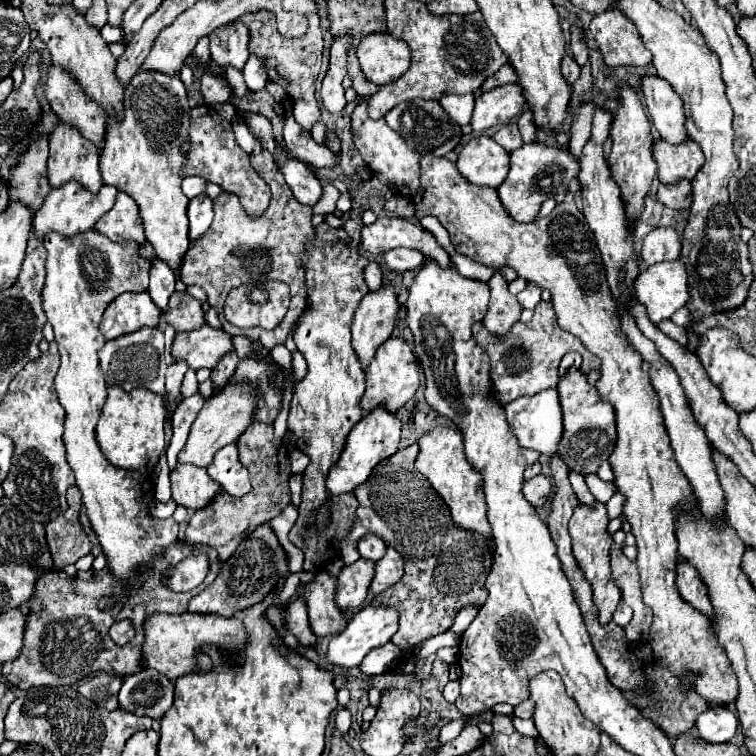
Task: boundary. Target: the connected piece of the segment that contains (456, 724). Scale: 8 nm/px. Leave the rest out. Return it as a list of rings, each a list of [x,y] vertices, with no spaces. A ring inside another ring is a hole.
[[[474,715],[473,717],[463,717],[458,720],[452,720],[446,724],[440,731],[439,746],[432,749],[429,754],[435,755],[445,743],[454,740],[461,733],[463,727],[476,717],[477,715]]]

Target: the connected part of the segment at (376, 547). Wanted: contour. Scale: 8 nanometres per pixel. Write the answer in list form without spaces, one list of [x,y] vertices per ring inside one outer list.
[[[366,534],[358,540],[358,550],[360,550],[360,556],[364,558],[370,558],[370,560],[380,560],[386,552],[386,544],[380,536],[376,534]]]

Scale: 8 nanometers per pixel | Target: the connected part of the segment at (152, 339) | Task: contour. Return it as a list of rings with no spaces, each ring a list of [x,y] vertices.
[[[140,328],[128,336],[108,340],[98,350],[98,358],[100,358],[100,370],[102,370],[108,386],[120,386],[128,392],[134,388],[152,390],[162,396],[164,408],[168,411],[164,382],[164,374],[166,374],[164,332],[160,332],[158,328]]]

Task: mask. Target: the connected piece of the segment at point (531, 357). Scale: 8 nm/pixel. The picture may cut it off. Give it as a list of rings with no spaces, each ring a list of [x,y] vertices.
[[[540,302],[534,308],[534,316],[530,322],[516,322],[506,336],[492,336],[484,328],[482,322],[472,326],[476,342],[484,342],[484,350],[490,354],[490,374],[494,384],[494,394],[502,404],[508,404],[520,396],[530,396],[546,388],[556,388],[558,384],[558,366],[564,354],[578,352],[582,356],[582,372],[600,368],[600,358],[594,356],[574,334],[564,332],[558,322],[550,302]]]

